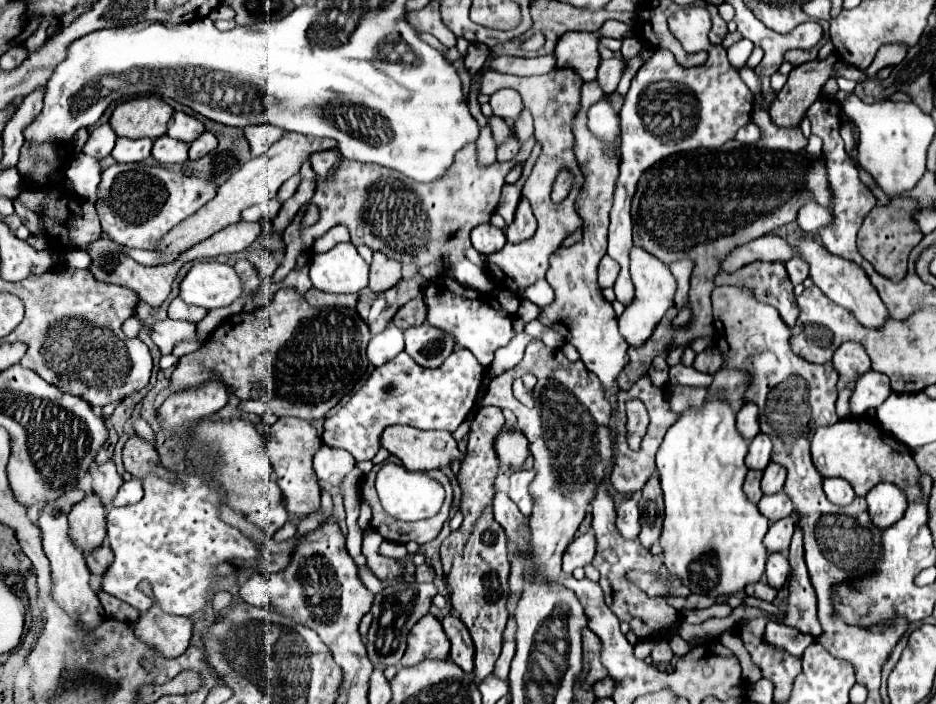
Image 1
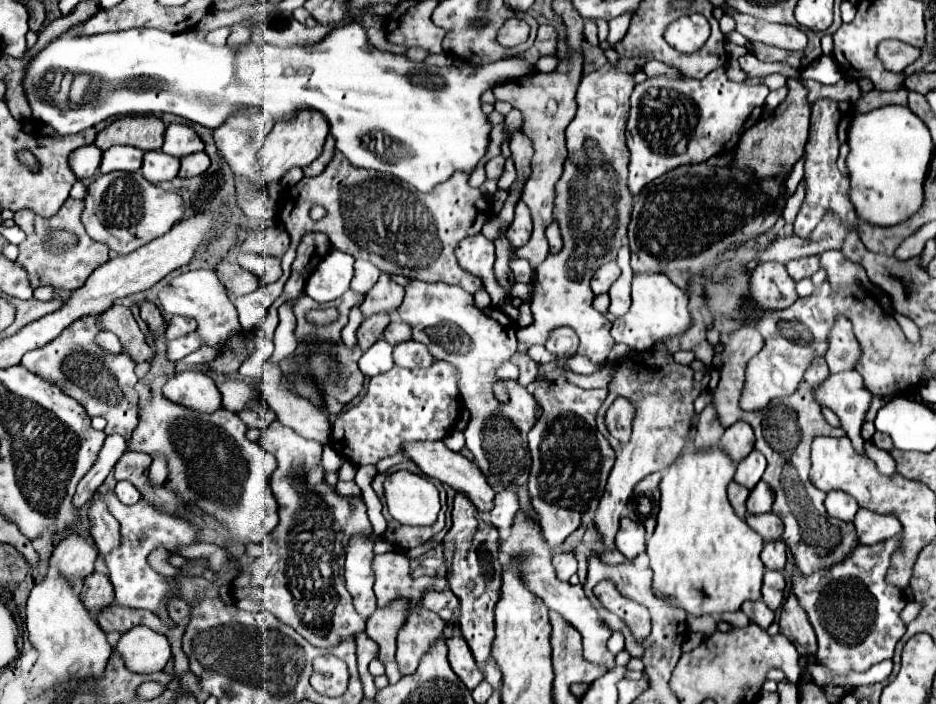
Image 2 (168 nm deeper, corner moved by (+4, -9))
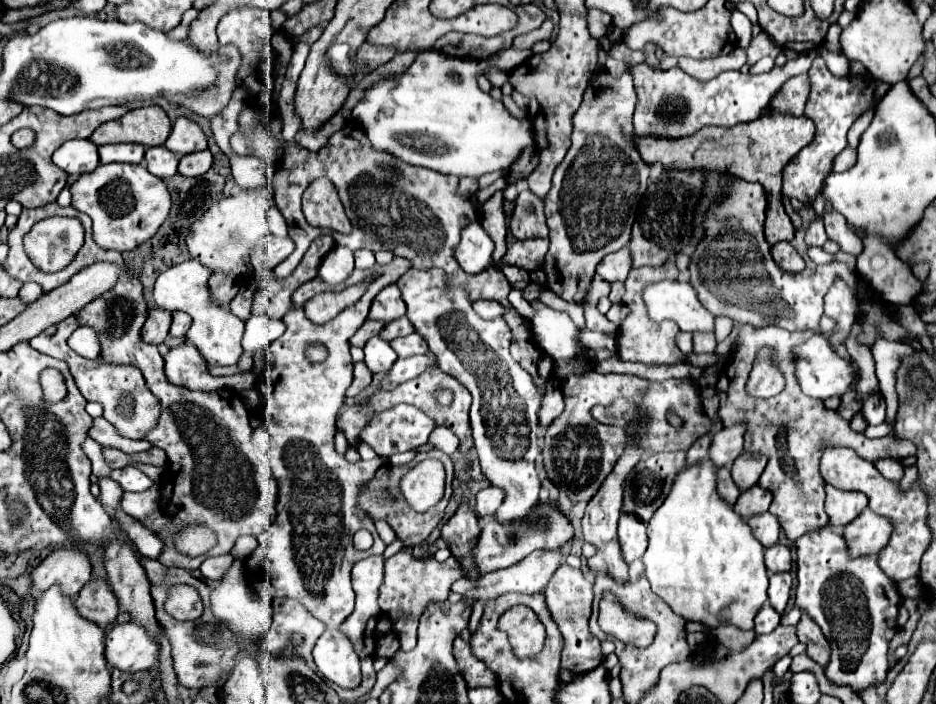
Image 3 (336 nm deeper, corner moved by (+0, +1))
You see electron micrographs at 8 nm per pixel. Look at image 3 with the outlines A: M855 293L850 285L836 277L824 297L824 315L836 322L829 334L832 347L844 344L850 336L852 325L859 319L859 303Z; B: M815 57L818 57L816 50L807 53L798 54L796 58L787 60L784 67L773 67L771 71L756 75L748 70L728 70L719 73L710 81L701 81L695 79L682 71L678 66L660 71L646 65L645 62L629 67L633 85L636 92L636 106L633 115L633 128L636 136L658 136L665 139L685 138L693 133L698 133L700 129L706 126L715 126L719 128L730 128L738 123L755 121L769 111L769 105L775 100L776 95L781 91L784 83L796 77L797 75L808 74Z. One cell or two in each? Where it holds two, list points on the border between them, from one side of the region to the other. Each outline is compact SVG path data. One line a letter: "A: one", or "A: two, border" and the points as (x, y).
A: one
B: one

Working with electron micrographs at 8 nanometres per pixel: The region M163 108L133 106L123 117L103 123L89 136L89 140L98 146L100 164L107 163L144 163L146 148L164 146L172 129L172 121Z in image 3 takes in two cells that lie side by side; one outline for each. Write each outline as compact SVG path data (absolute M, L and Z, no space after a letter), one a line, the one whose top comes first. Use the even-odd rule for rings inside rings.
M133 106L123 117L103 123L89 136L97 146L137 143L145 148L164 146L172 129L172 121L163 108Z
M117 143L98 146L100 164L144 163L146 148L137 143Z

